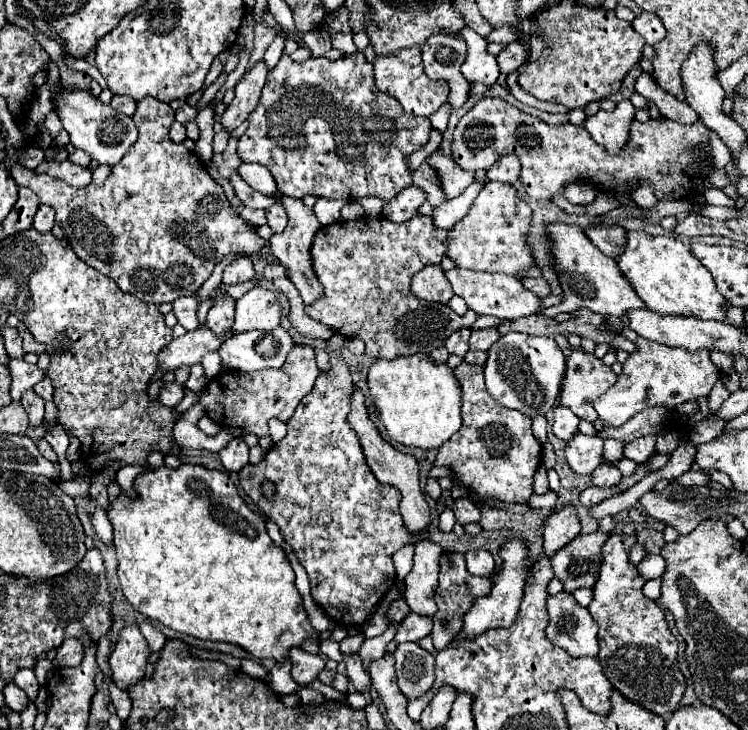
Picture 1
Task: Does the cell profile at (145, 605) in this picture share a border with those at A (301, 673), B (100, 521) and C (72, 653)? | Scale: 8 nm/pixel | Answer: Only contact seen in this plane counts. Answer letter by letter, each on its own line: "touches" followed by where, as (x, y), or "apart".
A: touches (291, 651)
B: touches (112, 526)
C: apart

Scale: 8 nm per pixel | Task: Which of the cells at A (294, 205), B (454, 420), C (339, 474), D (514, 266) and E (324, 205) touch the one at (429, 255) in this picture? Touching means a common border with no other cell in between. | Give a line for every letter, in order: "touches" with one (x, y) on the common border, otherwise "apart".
A: touches (314, 270)
B: touches (403, 355)
C: touches (340, 335)
D: touches (447, 243)
E: touches (331, 224)

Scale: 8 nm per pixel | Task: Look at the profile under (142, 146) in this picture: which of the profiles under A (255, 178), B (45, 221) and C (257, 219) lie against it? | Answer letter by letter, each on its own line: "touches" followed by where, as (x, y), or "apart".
A: apart
B: touches (52, 208)
C: touches (241, 216)

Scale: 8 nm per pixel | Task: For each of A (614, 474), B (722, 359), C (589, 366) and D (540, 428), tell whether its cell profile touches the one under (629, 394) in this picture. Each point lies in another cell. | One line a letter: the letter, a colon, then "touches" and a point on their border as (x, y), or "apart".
A: apart
B: touches (713, 363)
C: touches (600, 396)
D: apart

